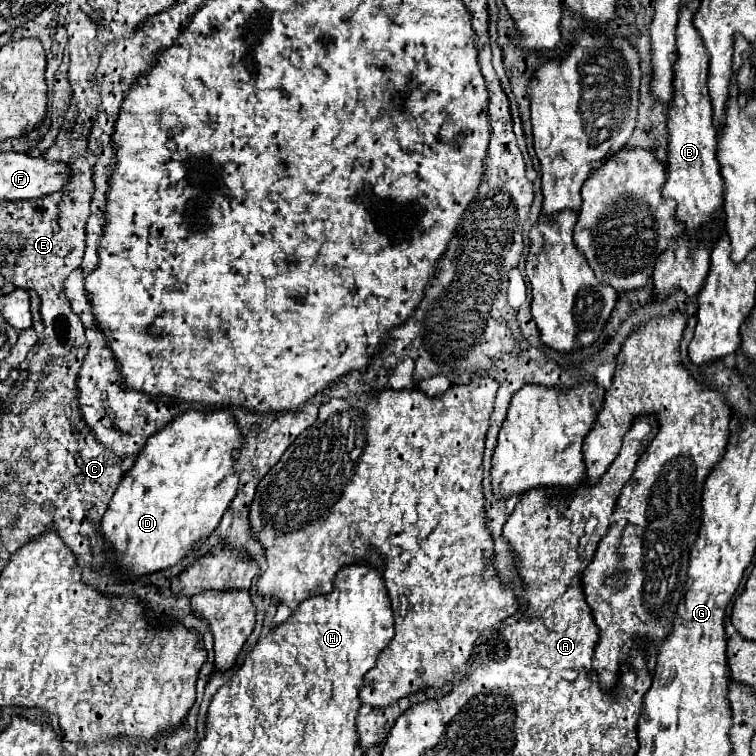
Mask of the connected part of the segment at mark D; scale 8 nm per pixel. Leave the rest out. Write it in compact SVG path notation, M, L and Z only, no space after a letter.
M218 408L212 412L192 410L178 414L168 426L148 438L134 466L124 474L102 518L106 542L112 544L116 560L122 566L122 572L118 572L118 576L142 576L170 568L184 560L190 550L200 546L200 540L206 538L220 524L224 512L236 496L238 472L234 468L234 452L242 446L244 438L240 434L240 428L232 412L226 408Z

